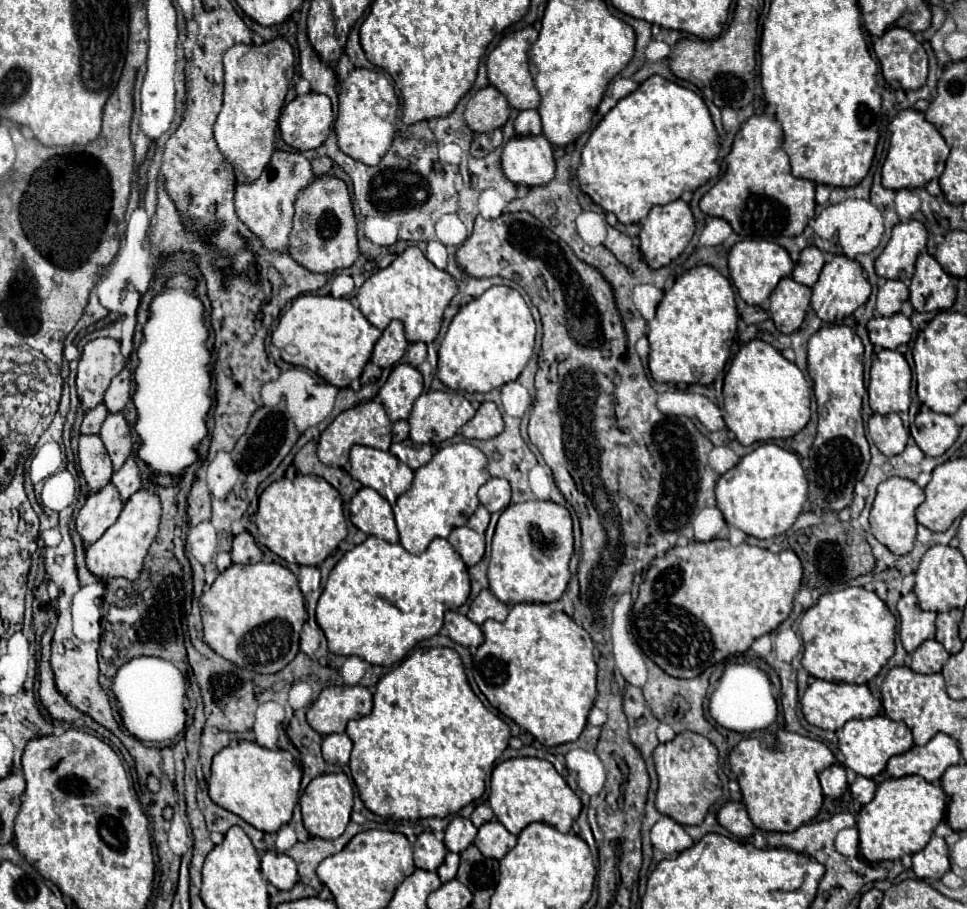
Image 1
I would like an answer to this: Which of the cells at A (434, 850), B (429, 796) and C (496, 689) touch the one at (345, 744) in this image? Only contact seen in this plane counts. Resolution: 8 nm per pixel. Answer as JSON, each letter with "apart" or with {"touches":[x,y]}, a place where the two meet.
{"A":"apart","B":{"touches":[351,748]},"C":"apart"}

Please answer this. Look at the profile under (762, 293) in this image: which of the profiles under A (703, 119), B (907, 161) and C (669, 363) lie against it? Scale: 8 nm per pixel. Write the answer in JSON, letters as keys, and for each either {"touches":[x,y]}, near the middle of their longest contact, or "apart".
{"A":"apart","B":"apart","C":{"touches":[732,284]}}

